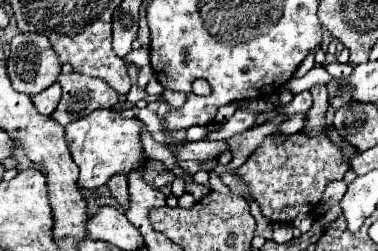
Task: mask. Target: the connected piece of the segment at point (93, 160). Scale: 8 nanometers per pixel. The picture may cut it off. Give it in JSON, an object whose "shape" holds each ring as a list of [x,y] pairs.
{"shape":[[[116,109],[94,111],[82,119],[76,119],[66,127],[66,141],[72,153],[74,163],[80,167],[82,189],[96,189],[110,181],[116,173],[130,173],[132,169],[140,169],[148,155],[140,143],[142,123],[138,119],[124,119]]]}

